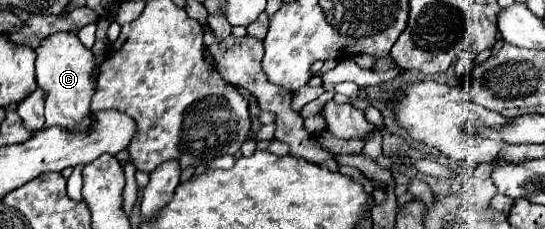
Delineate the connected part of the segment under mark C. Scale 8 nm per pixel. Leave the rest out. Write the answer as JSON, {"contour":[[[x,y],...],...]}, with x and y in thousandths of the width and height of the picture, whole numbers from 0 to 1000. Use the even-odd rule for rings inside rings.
{"contour":[[[101,144],[64,214],[68,371],[83,389],[83,555],[116,555],[123,572],[163,572],[171,546],[167,432],[174,415],[174,249],[149,197],[138,144]]]}

